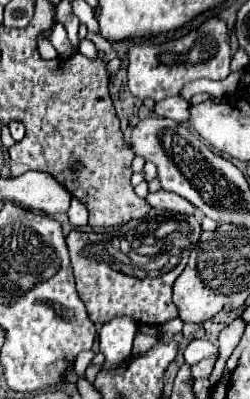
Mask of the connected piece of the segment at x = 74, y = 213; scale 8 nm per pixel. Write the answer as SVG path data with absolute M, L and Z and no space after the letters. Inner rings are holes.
M72 198L67 214L73 226L79 227L88 224L88 210L85 205L76 198Z

